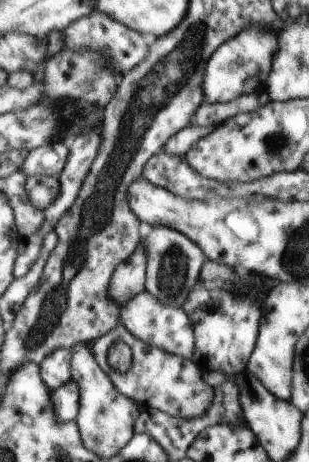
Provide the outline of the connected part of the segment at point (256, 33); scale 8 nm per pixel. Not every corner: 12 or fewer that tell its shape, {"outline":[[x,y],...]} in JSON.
{"outline":[[260,25],[204,65],[203,103],[267,85],[278,32]]}

